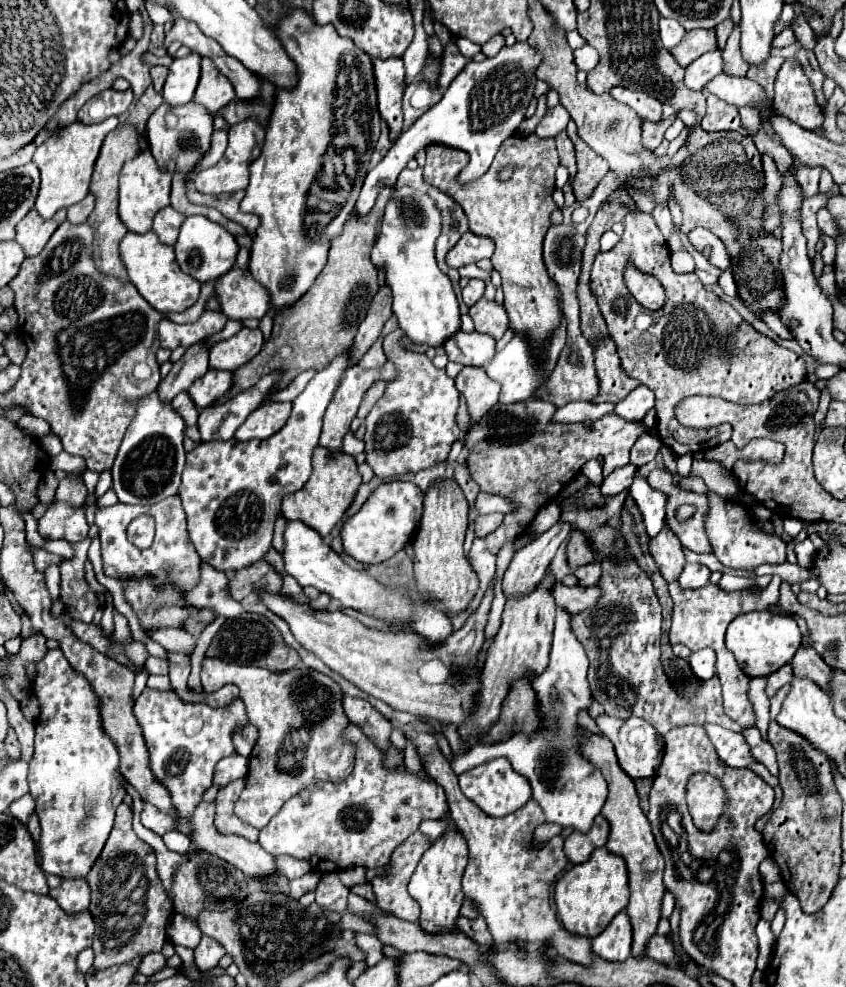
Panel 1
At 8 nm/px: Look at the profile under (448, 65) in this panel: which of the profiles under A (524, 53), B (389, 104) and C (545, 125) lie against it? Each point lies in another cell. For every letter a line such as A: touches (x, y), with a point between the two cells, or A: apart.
A: touches (457, 75)
B: apart
C: apart

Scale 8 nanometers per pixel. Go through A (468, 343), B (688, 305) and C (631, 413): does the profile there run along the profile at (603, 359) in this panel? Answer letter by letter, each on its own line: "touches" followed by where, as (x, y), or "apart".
A: apart
B: touches (620, 360)
C: touches (628, 394)

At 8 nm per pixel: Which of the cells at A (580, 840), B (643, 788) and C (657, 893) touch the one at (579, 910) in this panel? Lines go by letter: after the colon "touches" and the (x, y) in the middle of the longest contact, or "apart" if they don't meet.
A: touches (588, 856)
B: apart
C: touches (627, 872)

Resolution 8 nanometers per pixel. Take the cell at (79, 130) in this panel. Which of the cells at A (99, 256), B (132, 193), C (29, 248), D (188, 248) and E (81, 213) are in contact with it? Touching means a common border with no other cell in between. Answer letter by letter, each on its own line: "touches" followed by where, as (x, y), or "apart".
A: touches (98, 155)
B: apart
C: touches (43, 217)
D: apart
E: touches (77, 201)

